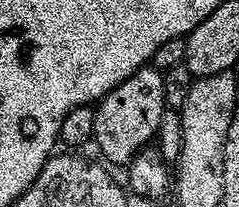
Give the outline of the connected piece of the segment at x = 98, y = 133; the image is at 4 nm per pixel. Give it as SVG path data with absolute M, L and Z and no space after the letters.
M153 67L137 69L124 83L102 96L94 109L93 144L111 166L126 167L135 156L157 138L161 116L168 110L164 99L162 73Z

